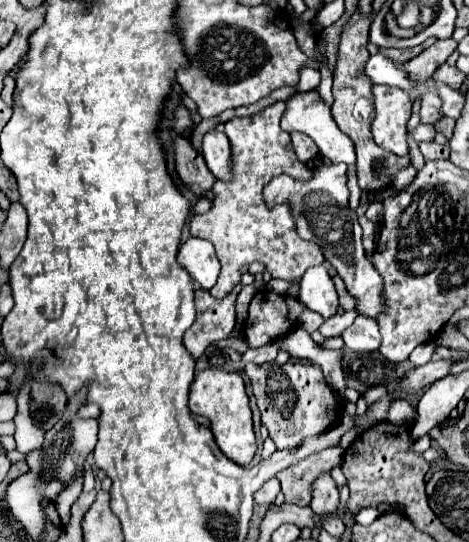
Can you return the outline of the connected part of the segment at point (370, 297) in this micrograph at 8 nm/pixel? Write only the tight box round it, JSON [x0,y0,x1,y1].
[264,160,382,318]

